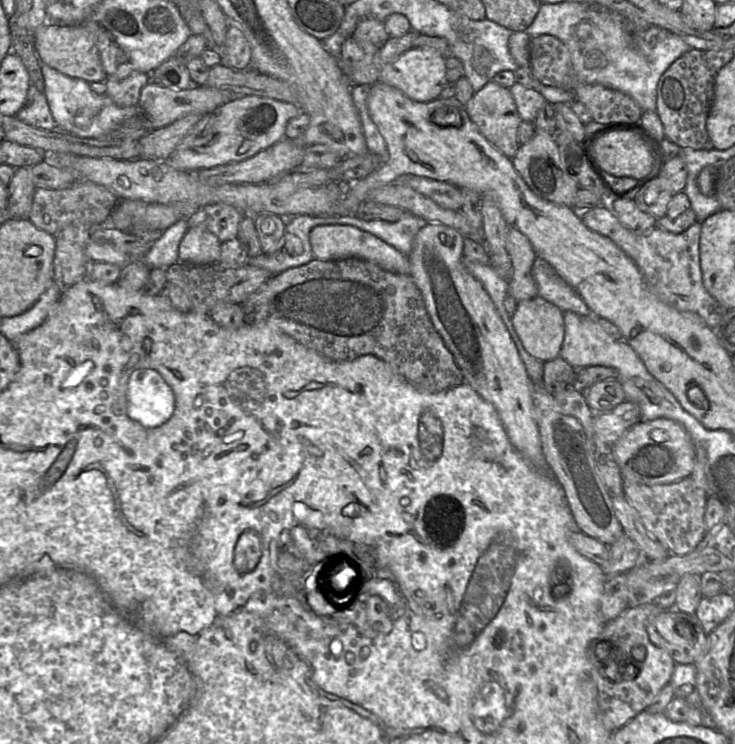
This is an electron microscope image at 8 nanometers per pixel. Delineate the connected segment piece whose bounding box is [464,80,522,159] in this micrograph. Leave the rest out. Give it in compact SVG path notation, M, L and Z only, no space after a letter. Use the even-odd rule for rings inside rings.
M491 80L475 92L464 107L470 120L478 127L481 134L502 154L512 159L520 146L517 136L522 120L509 88Z

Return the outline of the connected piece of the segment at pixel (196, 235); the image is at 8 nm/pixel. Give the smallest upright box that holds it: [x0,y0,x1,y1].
[179,226,221,265]

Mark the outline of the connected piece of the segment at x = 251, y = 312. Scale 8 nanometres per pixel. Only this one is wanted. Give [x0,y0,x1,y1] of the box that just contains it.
[240,257,465,392]

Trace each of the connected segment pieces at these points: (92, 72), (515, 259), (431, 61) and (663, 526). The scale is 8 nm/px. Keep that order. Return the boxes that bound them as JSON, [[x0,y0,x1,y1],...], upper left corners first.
[[33,20,108,84],[506,226,538,302],[379,47,446,102],[622,478,707,555]]

